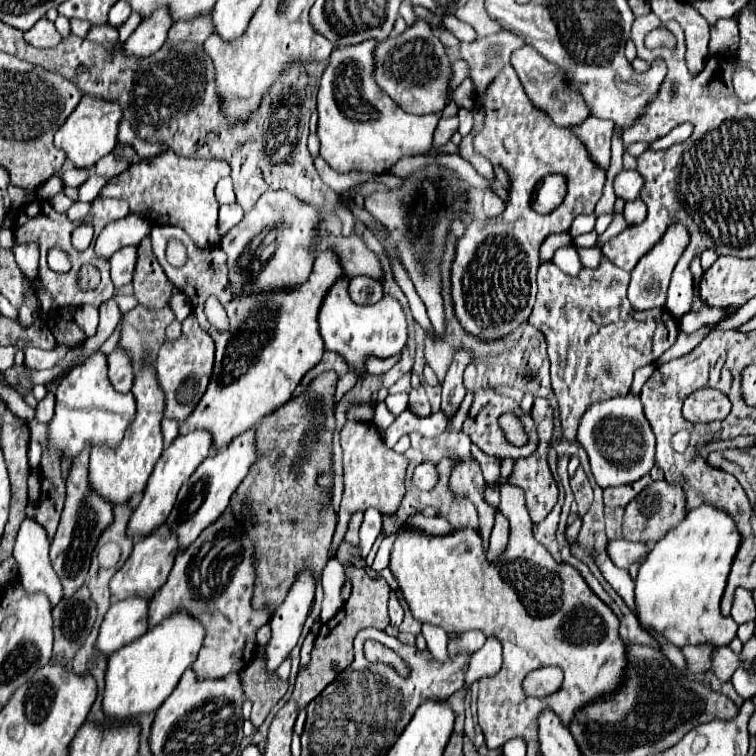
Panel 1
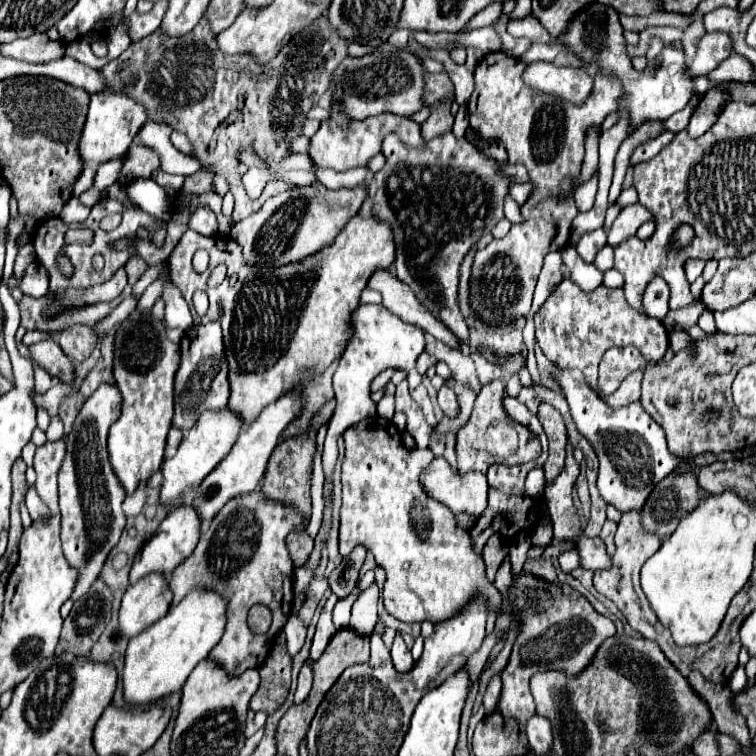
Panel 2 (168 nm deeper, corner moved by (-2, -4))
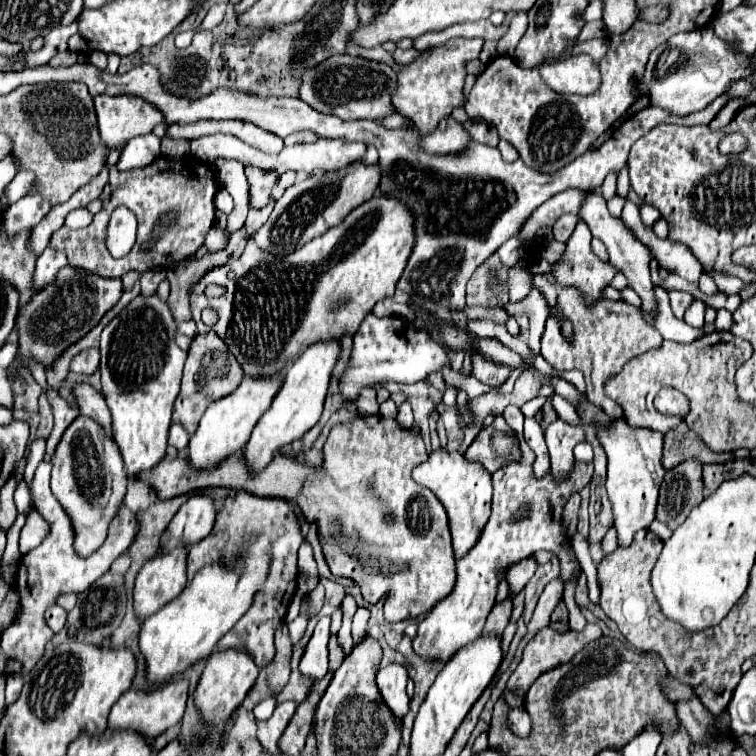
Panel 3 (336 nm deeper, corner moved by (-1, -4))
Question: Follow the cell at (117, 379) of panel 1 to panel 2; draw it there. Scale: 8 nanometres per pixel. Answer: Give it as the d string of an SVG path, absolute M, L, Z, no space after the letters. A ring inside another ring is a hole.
M114 384L100 386L80 408L70 434L66 436L66 456L58 474L58 490L60 490L60 510L62 510L62 550L76 570L80 570L80 580L74 588L72 600L76 602L80 596L88 592L92 582L98 578L110 550L118 544L120 534L124 530L126 518L122 512L122 500L126 496L120 482L116 482L116 474L112 474L112 466L108 462L108 428L120 418L122 398Z

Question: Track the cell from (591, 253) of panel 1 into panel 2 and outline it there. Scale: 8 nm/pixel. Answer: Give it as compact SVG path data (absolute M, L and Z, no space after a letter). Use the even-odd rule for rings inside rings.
M608 270L604 272L604 284L608 288L624 288L624 276L616 270Z

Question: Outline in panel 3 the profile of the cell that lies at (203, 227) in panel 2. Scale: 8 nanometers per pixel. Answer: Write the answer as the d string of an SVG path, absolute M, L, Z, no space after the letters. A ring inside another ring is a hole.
M211 226L209 232L205 234L205 246L211 252L217 252L217 250L223 250L225 248L225 236L223 236L223 232L217 226Z

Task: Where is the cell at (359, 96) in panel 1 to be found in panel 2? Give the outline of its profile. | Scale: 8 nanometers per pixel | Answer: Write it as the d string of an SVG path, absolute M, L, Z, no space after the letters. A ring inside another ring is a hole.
M336 106L330 108L330 114L332 114L332 120L322 122L320 130L310 138L308 156L320 168L332 168L332 170L342 172L342 170L350 170L356 166L366 166L368 160L380 152L380 144L382 144L384 136L390 132L398 134L412 148L424 146L424 140L420 136L420 124L412 122L410 118L402 118L402 116L394 116L394 114L380 114L380 116L366 118L362 122L354 122L354 120L348 120L344 114L340 114L340 110L336 110Z

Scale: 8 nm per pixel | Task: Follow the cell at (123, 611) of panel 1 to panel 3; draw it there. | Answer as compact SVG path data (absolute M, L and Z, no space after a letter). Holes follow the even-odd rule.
M179 546L175 550L167 552L157 552L137 574L135 578L135 588L133 588L133 610L135 616L145 620L159 612L167 602L171 602L177 594L187 584L187 574L185 574L185 558L187 558L187 546Z

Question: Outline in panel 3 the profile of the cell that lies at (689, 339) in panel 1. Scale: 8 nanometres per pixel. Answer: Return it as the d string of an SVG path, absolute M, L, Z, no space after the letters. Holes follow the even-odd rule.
M725 308L717 310L717 318L715 318L715 328L717 330L731 330L733 326L733 314Z

